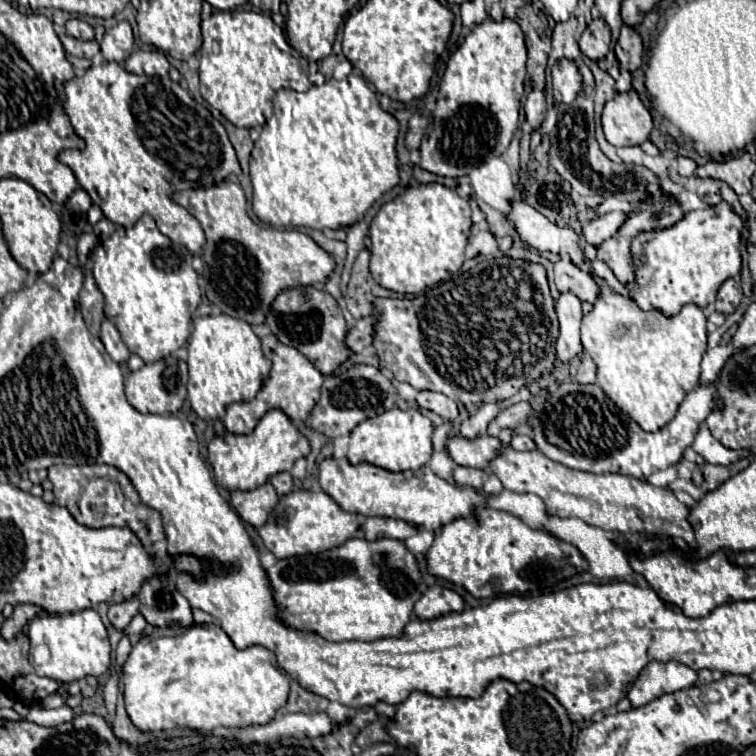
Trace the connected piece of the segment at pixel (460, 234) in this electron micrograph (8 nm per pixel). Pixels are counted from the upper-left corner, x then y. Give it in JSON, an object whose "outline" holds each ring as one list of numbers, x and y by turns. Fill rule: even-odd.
{"outline":[[429,183,403,191,397,199,385,203,371,221,369,237,371,237,373,279,385,289,414,295,450,280,449,275,458,272,465,261,465,245,469,229,471,229,471,207,453,189,439,183]]}

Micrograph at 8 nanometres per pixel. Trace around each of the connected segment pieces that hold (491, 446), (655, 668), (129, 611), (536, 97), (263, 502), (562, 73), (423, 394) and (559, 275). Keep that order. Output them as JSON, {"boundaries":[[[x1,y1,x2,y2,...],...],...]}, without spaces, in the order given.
{"boundaries":[[[457,435,447,441,447,451,457,465,477,467,485,471,489,471,489,463,501,453,501,449,503,445,497,437,477,437,469,441]],[[677,661,649,663,643,669,641,677,633,683,627,697,633,707,641,707,655,701,657,697,665,693,687,689,695,685,695,681,697,681,697,673]],[[133,597,123,603,115,603,109,607,109,621,117,631,125,631,131,619,139,613,139,599]],[[531,91,525,101,525,119,531,125,531,129,539,129,545,119,545,93,543,91]],[[265,483,253,491,233,491,231,493,231,505,239,513,239,517,245,523,251,523,253,527,265,525,269,513,279,503,279,495,275,493,271,483]],[[559,59,553,69,553,97,559,103,571,103,581,91,581,73,569,59]],[[419,391,417,393,417,403,421,409,429,409,437,415,441,415,443,419,457,419,459,411,457,411,457,403,453,399,449,399,443,393,435,393,435,391]],[[559,259,557,261,557,271,555,271,555,281,557,281,557,289,563,293,565,289,577,293,577,297,581,301,589,301,595,303,595,299,599,297,601,289,595,283,595,279,579,269,571,259]]]}

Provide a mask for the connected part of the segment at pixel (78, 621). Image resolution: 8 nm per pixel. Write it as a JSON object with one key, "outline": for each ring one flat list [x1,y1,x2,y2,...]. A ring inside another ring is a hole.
{"outline":[[83,609,69,615,37,615,29,623,29,643,29,661,35,673,57,683,73,683,89,675,101,677,109,671,111,665,107,629,95,609]]}

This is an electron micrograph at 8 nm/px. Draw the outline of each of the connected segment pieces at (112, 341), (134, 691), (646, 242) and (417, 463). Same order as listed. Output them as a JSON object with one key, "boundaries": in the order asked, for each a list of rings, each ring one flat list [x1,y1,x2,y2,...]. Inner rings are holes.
{"boundaries":[[[103,321,101,325,101,341,107,349,107,353,111,355,111,359,115,363,125,363,129,359,129,349,127,345,121,341,119,333,117,333,117,327,111,323,111,321]],[[191,625,191,627,165,627,156,628,155,631,140,639,139,643,133,647,133,651,129,653,125,665,123,665,123,683,125,683,125,707,127,707,127,713,133,721,133,725,143,731,143,733,157,733,157,731,171,731,171,729,179,729,179,731,199,731,199,733,211,733,213,729,217,727,231,727,231,729,237,729,237,727,249,727,249,725,265,725,269,723,277,709,285,707,287,703,287,695,289,695,289,679,287,675,279,669,277,665,277,659,275,655,261,647,261,645,251,645,247,649,237,649,233,645,233,641,229,639,229,635,217,627,217,625]],[[721,201,703,211,685,213,685,217,677,225,673,225,673,229,661,229,637,235,631,243,633,261,637,265,637,279,635,285,627,285,627,289,633,293,637,305,645,311,653,307,665,315,673,315,685,303,695,303,697,307,705,309,707,305,715,303,715,295,721,283,741,273,741,231,743,231,741,217,733,211,729,203]],[[389,409,373,419,363,421,351,431,351,443,347,459,351,463,369,461,371,465,389,469,389,471,407,471,421,469,431,461,433,455,433,425,419,409]]]}

